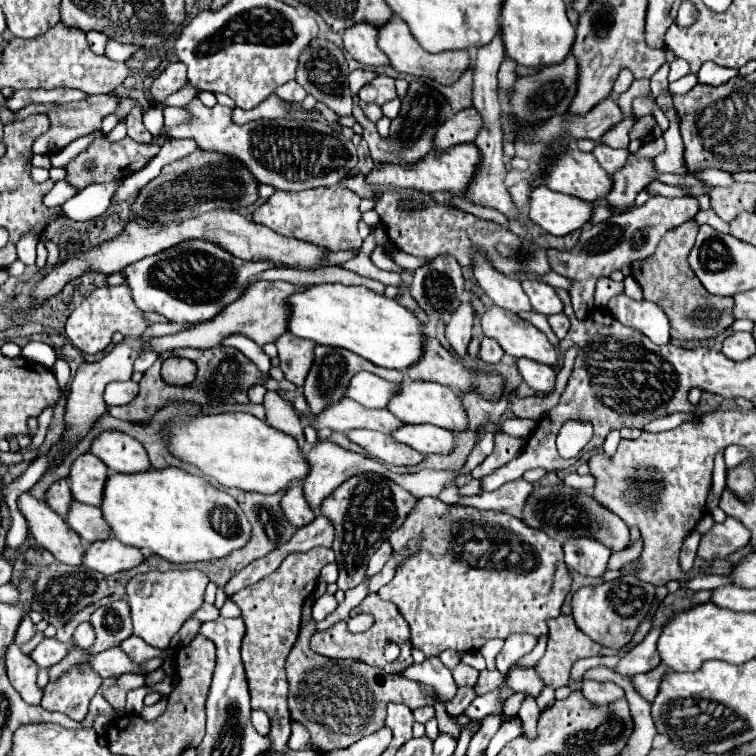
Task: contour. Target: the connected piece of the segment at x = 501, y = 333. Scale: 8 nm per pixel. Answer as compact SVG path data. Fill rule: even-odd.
M495 305L489 307L481 315L481 327L483 333L495 339L507 355L535 359L551 367L557 363L557 351L551 347L547 335L511 311L503 311Z

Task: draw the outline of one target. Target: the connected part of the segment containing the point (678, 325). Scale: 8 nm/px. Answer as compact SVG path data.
M696 221L683 223L679 229L673 229L663 237L653 255L631 265L631 275L641 285L645 299L665 311L671 323L671 337L679 341L717 337L733 323L733 299L707 293L687 263L687 255L695 243L699 227Z

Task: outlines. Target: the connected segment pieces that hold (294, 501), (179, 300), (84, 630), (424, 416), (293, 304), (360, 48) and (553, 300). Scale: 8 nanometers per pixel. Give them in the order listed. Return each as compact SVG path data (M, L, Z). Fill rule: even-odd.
M295 485L295 487L289 487L285 491L285 495L281 497L281 503L279 503L283 515L287 515L287 521L295 527L301 527L301 525L307 525L313 521L315 513L309 509L305 497L303 497L303 489L301 485Z
M189 239L187 243L179 243L179 247L131 263L125 267L125 277L139 309L155 311L173 323L195 323L213 319L221 309L239 299L243 285L253 275L271 268L290 267L283 263L245 261L223 251L217 243L207 243L207 239Z
M83 621L83 623L75 629L75 633L73 633L73 643L79 645L79 647L85 647L85 649L89 649L89 647L95 645L95 631L93 631L93 625L91 625L89 621Z
M403 381L397 385L399 391L391 395L391 403L387 403L387 409L401 419L403 423L431 423L449 431L455 429L465 429L467 425L467 415L461 405L459 395L455 395L449 387L443 387L439 383L425 383L425 381Z
M319 283L287 297L287 305L291 311L287 331L299 339L309 339L317 345L349 349L363 359L387 369L405 371L421 357L421 321L395 299L387 299L385 295L369 291L367 287Z
M355 23L343 31L345 51L361 65L387 65L387 55L377 47L377 29L369 23Z
M523 281L523 291L527 293L533 311L543 315L553 315L563 311L563 303L557 297L555 289L543 281Z

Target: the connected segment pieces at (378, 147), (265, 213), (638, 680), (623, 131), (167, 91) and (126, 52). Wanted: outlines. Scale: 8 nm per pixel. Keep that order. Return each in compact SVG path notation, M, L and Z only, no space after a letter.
M413 81L413 83L409 83L405 97L401 99L401 111L399 111L397 119L393 119L393 123L391 123L389 139L381 139L381 135L375 129L375 123L363 115L358 104L353 105L352 115L355 115L355 119L363 125L363 139L369 143L373 161L411 165L411 163L423 159L427 155L427 151L433 149L433 139L435 139L435 131L439 129L439 123L443 123L443 119L449 119L453 115L453 111L451 111L449 101L437 89L433 89L421 81Z
M329 185L329 187L317 187L307 189L299 193L289 191L275 191L263 205L259 205L253 211L253 221L267 225L275 233L303 239L321 247L327 247L329 251L347 251L347 249L359 249L361 237L357 231L357 223L361 219L359 211L359 195L355 195L351 189L343 185Z
M659 665L657 669L649 671L649 673L641 673L641 675L635 675L631 681L633 681L633 687L639 691L639 695L645 699L645 701L651 701L655 699L657 695L657 689L659 689L659 681L661 677L665 675L667 667L665 665Z
M621 121L615 129L611 129L611 131L607 131L605 135L603 135L603 139L605 139L605 143L607 145L611 145L611 147L627 147L627 143L629 143L629 137L627 137L627 133L629 133L629 127L633 125L633 121Z
M169 63L161 75L153 81L149 93L151 93L151 103L153 107L163 107L165 99L175 93L177 89L181 89L187 83L187 67L185 63Z
M109 39L109 41L107 41L107 51L105 51L105 55L107 55L109 59L113 59L113 61L125 61L125 59L129 59L135 51L137 51L135 45L123 45L123 43L117 43L117 41Z

